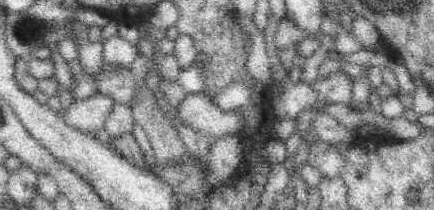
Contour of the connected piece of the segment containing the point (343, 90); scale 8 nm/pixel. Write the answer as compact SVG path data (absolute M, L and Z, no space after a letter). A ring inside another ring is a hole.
M340 68L335 70L326 78L318 78L313 84L317 91L317 100L325 101L325 104L339 104L346 106L349 111L358 115L363 115L364 110L359 107L359 104L353 103L353 82L355 79L349 77Z

